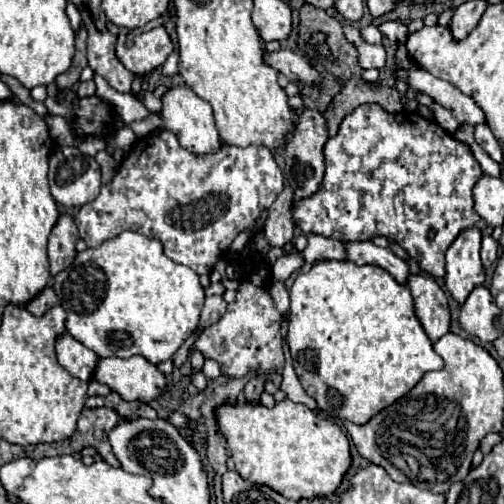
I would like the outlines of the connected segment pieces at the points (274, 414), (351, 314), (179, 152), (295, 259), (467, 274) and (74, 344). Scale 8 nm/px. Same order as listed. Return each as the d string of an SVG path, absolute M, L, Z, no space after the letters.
M288 398L272 408L252 402L224 402L216 406L218 434L226 438L236 472L254 484L270 486L278 494L300 500L332 494L350 468L350 444L346 434L330 420L316 416L304 404Z
M324 260L314 264L308 272L300 272L298 278L294 280L294 286L290 290L290 330L286 336L288 348L290 348L290 356L294 360L294 370L298 380L302 380L302 388L306 390L308 396L312 396L318 404L318 408L328 414L328 416L336 416L336 418L346 418L354 424L366 424L372 416L376 416L380 410L384 410L386 406L394 404L398 398L402 398L404 394L408 394L418 382L420 378L430 372L430 370L440 370L444 366L442 358L434 352L430 338L426 336L426 332L422 330L416 314L414 314L414 306L412 306L412 294L410 290L406 290L404 284L396 282L386 270L382 270L380 266L358 266L350 260Z
M162 130L134 144L112 182L102 186L96 200L84 204L78 210L74 222L78 226L80 238L88 244L88 248L96 248L102 242L116 238L124 230L134 230L160 240L164 254L174 262L192 268L196 274L208 274L214 268L214 262L226 254L228 246L240 232L262 232L258 226L260 214L272 206L274 198L278 198L282 190L282 172L266 146L238 148L222 144L216 152L194 154L180 146L174 132Z
M294 254L294 256L280 256L276 260L276 280L284 282L294 270L298 270L304 264L302 254Z
M464 230L446 252L446 288L462 306L476 286L482 286L484 266L480 262L480 230Z
M68 332L58 336L58 340L56 340L56 356L58 356L58 362L72 376L76 376L80 380L92 380L98 356L90 348L82 346L76 338L70 338Z

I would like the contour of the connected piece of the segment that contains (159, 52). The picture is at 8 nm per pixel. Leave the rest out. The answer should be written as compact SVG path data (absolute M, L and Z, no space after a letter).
M164 26L152 28L142 34L132 34L130 30L122 30L116 42L118 60L132 74L148 74L154 68L162 66L168 54L174 50L170 36Z

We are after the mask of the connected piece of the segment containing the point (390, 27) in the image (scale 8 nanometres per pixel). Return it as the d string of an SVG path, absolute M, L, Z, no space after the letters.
M386 22L386 24L380 26L380 32L382 32L386 38L390 38L390 40L394 40L394 42L400 44L402 38L406 36L406 26L400 24L400 22Z

